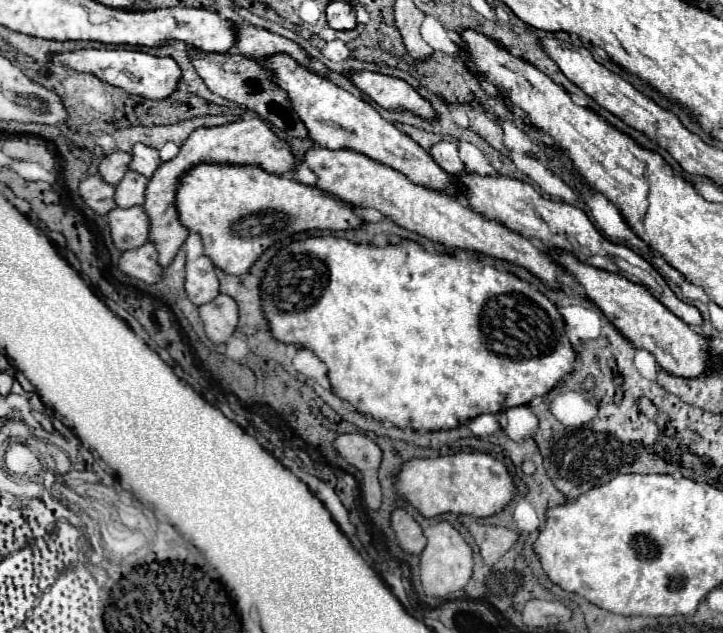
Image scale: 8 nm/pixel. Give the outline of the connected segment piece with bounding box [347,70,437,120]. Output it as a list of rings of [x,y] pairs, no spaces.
[[[359,70],[351,72],[347,80],[385,110],[407,110],[425,120],[433,120],[437,116],[431,102],[401,78]]]

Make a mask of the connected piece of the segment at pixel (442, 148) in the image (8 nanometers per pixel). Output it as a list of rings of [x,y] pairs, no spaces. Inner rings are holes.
[[[439,142],[435,144],[429,154],[435,158],[435,162],[447,170],[447,172],[455,172],[455,174],[461,174],[465,170],[465,164],[461,162],[459,158],[459,146],[455,142]]]

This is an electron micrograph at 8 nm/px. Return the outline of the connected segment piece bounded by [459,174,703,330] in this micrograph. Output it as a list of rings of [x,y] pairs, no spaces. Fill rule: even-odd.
[[[461,174],[459,180],[463,180],[463,184],[467,184],[467,196],[459,196],[463,200],[467,200],[467,204],[471,208],[475,208],[475,212],[487,216],[489,220],[499,220],[501,224],[507,224],[507,228],[511,228],[513,232],[519,232],[521,236],[527,236],[531,240],[537,240],[539,244],[547,246],[547,248],[555,248],[555,250],[563,250],[563,252],[569,252],[573,254],[579,262],[583,264],[591,264],[595,268],[601,268],[601,270],[607,270],[607,272],[617,272],[617,274],[623,274],[627,276],[629,280],[633,282],[639,282],[641,280],[637,276],[631,276],[627,272],[621,272],[619,266],[615,264],[615,258],[623,258],[627,260],[629,264],[633,266],[639,266],[643,268],[645,272],[649,272],[653,276],[653,280],[657,282],[659,286],[659,292],[657,290],[651,290],[653,296],[665,304],[671,312],[675,312],[675,316],[679,316],[683,322],[691,324],[695,330],[701,328],[703,324],[703,316],[701,312],[691,306],[691,304],[685,304],[683,300],[679,300],[673,290],[667,286],[667,282],[663,280],[663,276],[645,260],[641,258],[639,254],[635,254],[631,248],[623,246],[623,244],[615,244],[611,240],[607,240],[589,220],[589,216],[573,206],[573,204],[567,204],[567,202],[553,202],[553,200],[547,200],[543,198],[529,182],[523,182],[523,180],[517,180],[517,178],[505,178],[505,176],[477,176],[477,174]]]

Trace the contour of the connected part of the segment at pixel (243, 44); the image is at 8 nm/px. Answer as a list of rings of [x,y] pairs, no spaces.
[[[243,24],[243,32],[239,32],[239,44],[235,52],[255,60],[263,60],[275,54],[289,54],[291,58],[295,58],[297,62],[309,68],[309,54],[297,42],[273,34],[269,30],[257,30],[249,24]]]

